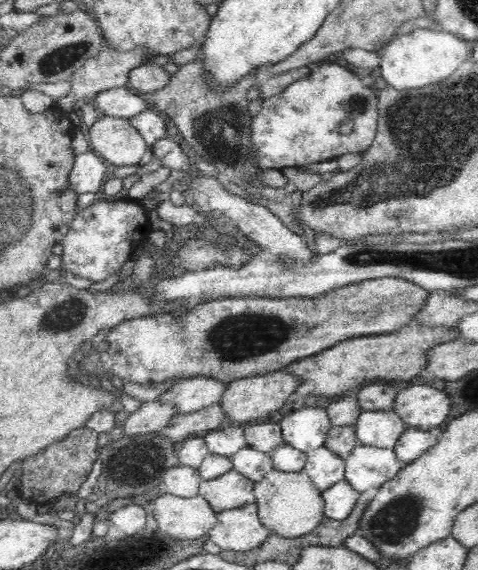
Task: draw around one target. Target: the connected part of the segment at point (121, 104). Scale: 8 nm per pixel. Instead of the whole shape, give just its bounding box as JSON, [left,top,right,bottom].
[90,86,151,119]

